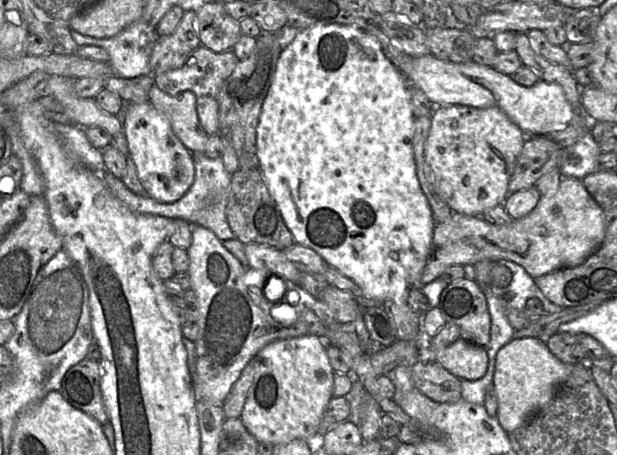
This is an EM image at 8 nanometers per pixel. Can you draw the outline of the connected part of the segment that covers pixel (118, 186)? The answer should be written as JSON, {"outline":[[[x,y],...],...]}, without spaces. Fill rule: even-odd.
{"outline":[[[192,153],[192,158],[195,167],[194,182],[184,196],[173,203],[163,203],[147,195],[139,196],[133,193],[125,186],[122,179],[113,176],[105,167],[102,177],[111,193],[136,213],[184,219],[192,225],[208,228],[220,241],[237,239],[225,215],[233,174],[226,171],[222,157],[211,159],[204,153]]]}

